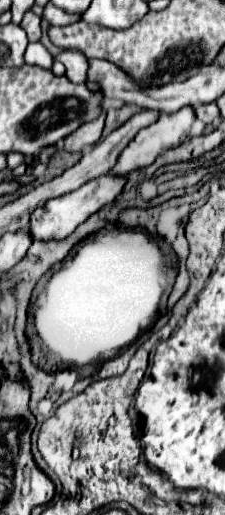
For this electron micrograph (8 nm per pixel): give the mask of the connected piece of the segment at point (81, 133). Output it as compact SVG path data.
M101 110L101 114L95 120L85 122L81 128L77 128L73 134L69 134L65 138L65 150L69 150L69 152L87 152L93 144L97 144L99 138L101 138L105 114L107 112Z

